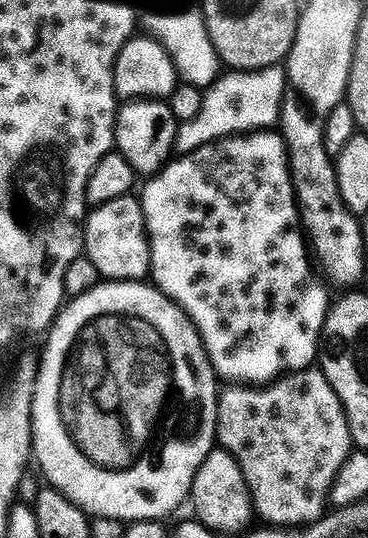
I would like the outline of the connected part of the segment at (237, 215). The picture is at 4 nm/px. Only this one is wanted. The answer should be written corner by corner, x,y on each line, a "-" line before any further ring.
263,131
253,132
251,135
225,137
224,140
202,146
192,154
177,156
145,185
148,186
144,189
142,204
144,221
148,225
148,240
152,247
151,280
157,289
161,289
170,300
175,301
196,324
196,330
204,341
204,350
208,352
217,378
224,380
225,377
225,382
228,383
271,383
285,371
309,368
317,360
320,352
320,336
324,334
324,320
328,317
330,308
327,289
329,286
316,278
316,273
312,270
312,261
308,258
310,241
302,224
292,172
288,170
288,148
284,145
283,136
276,131

